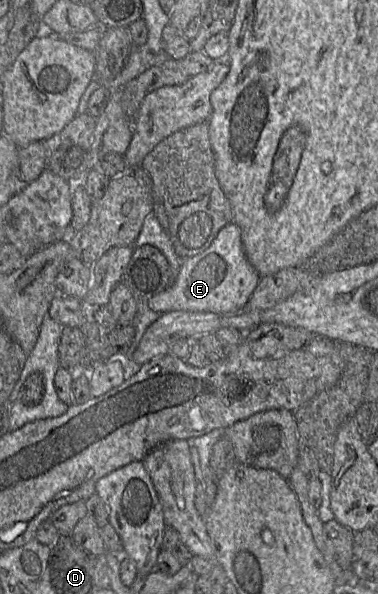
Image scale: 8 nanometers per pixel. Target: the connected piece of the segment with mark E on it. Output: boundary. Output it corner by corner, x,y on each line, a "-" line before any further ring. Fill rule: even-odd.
233,221
219,231
205,251
183,259
176,281
145,304
159,313
183,310
235,314
246,306
260,278
246,257
240,228

